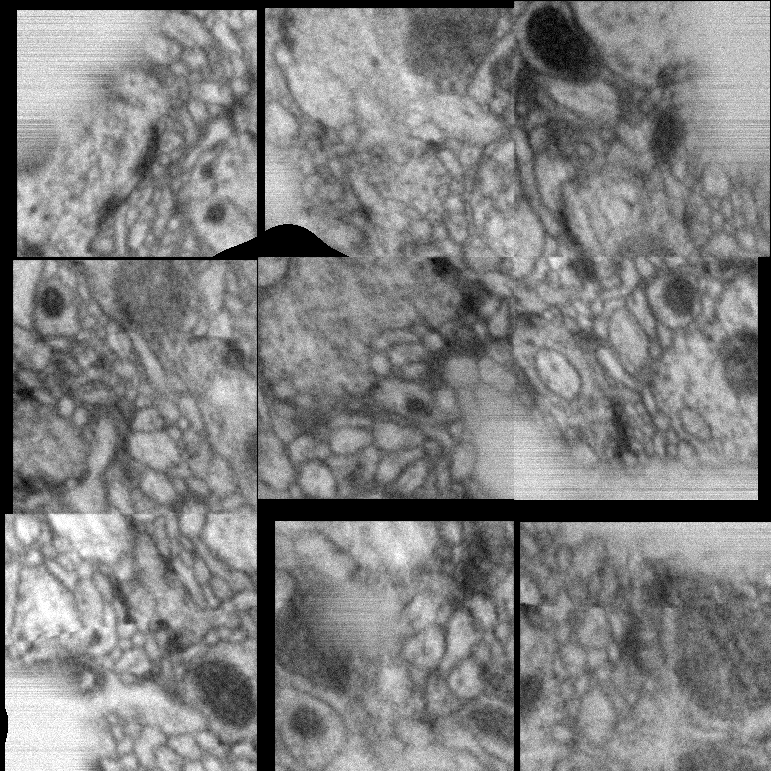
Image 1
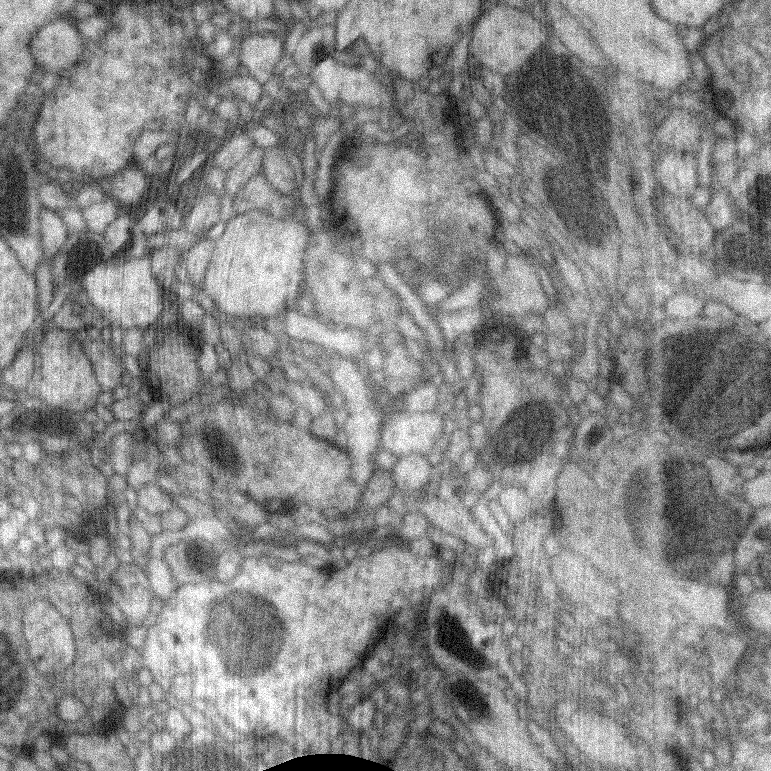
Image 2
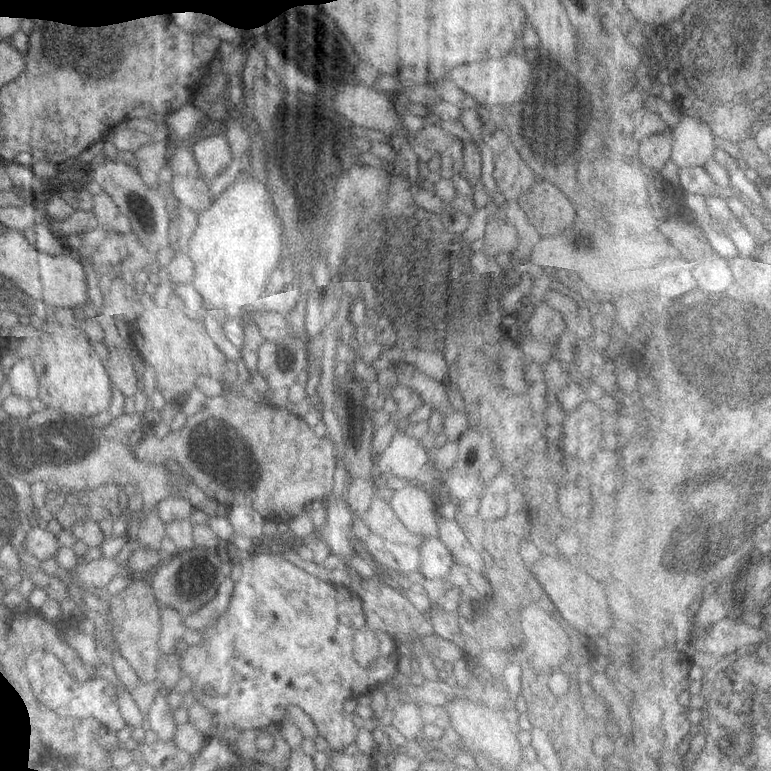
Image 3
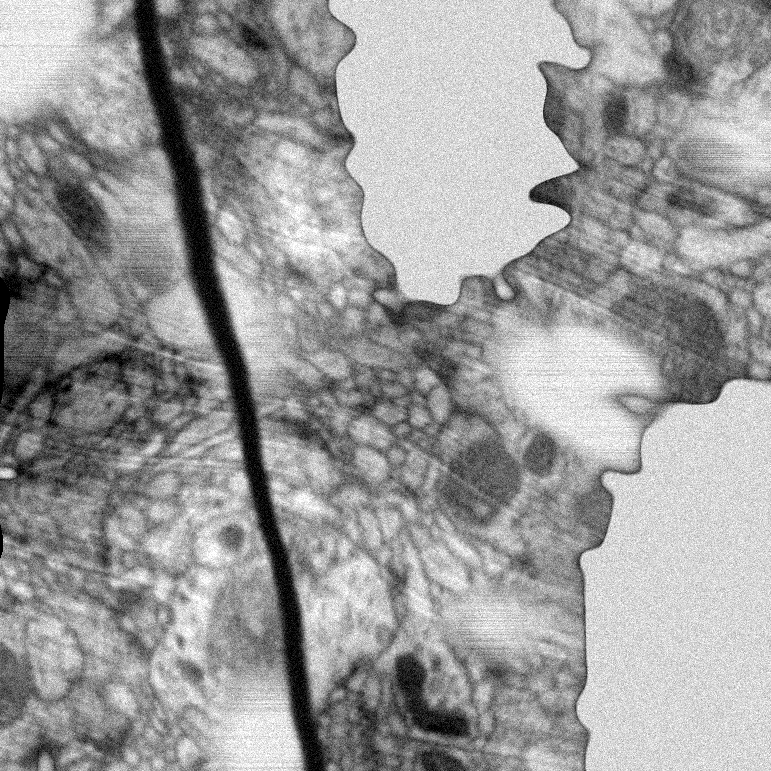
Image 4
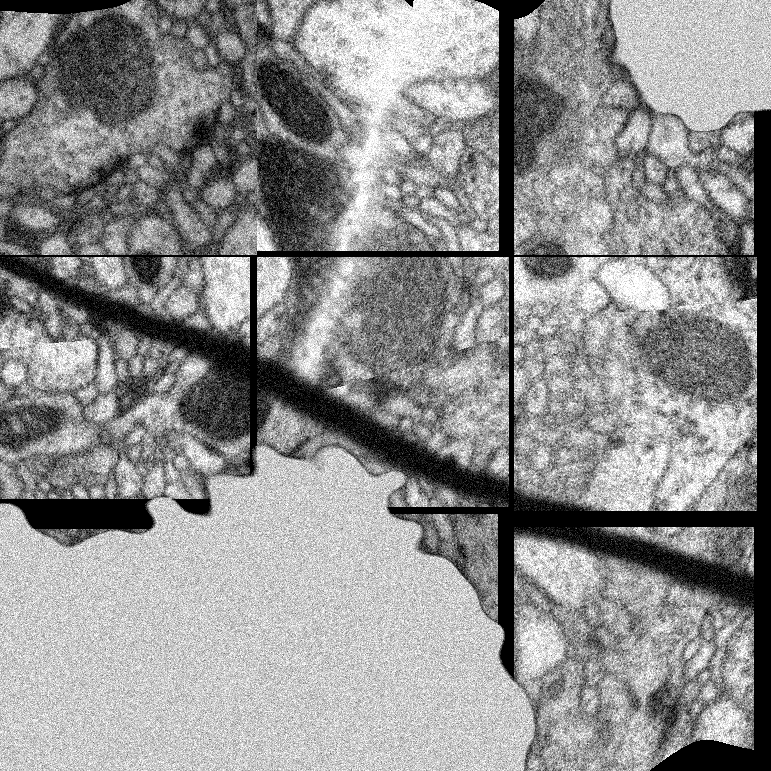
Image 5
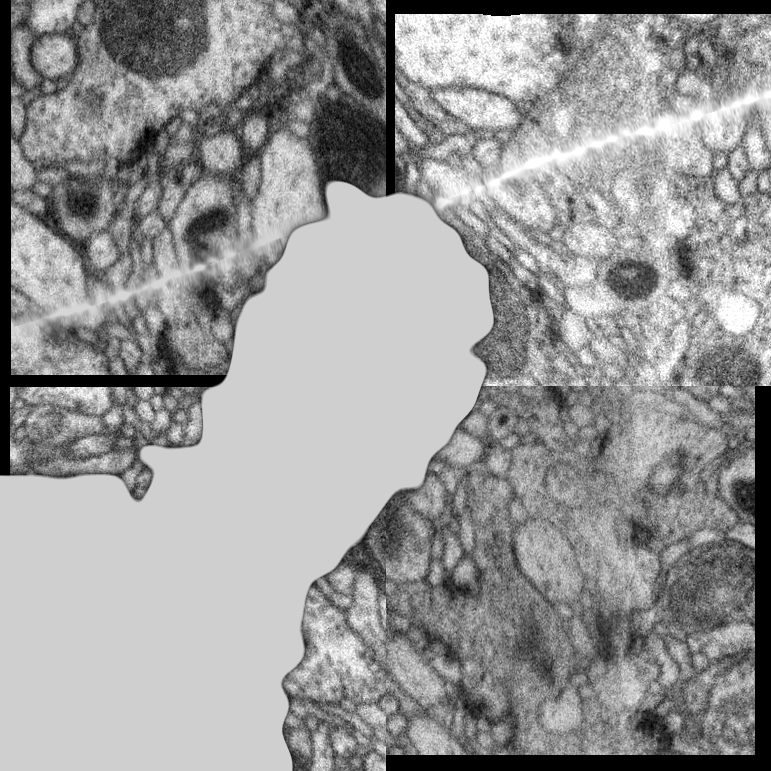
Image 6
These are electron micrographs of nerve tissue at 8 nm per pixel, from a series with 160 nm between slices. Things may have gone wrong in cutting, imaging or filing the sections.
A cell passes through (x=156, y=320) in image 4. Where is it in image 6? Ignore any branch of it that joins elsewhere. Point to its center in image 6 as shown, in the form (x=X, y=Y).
(x=42, y=266)

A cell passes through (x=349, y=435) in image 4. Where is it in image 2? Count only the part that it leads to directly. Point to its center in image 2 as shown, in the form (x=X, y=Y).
(x=404, y=435)

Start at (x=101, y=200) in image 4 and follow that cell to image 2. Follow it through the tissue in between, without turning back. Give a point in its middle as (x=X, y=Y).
(x=53, y=235)

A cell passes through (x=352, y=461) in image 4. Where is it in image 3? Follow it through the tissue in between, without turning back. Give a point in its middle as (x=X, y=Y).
(x=414, y=509)

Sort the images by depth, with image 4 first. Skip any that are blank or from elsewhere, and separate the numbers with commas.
4, 2, 1, 3, 5, 6

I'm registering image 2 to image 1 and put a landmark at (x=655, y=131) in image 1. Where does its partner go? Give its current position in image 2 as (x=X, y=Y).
(x=431, y=116)

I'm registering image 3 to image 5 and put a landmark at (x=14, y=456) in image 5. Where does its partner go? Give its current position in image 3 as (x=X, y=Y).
(x=25, y=482)

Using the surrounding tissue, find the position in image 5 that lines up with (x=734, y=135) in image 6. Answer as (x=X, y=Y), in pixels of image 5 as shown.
(x=648, y=132)

